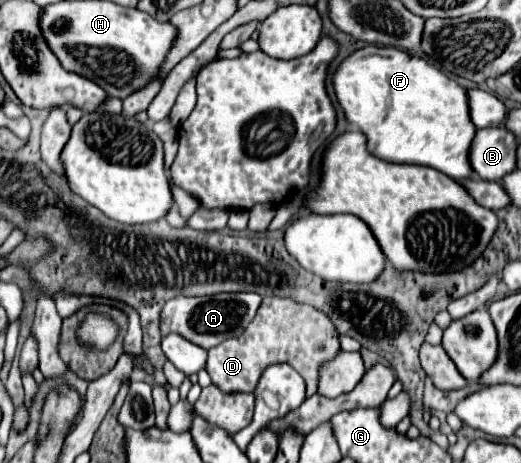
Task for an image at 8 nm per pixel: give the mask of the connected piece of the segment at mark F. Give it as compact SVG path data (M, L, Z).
M364 46L338 64L332 86L346 120L366 134L374 156L432 166L456 182L472 176L468 150L476 128L468 114L466 90L426 60L398 48Z

